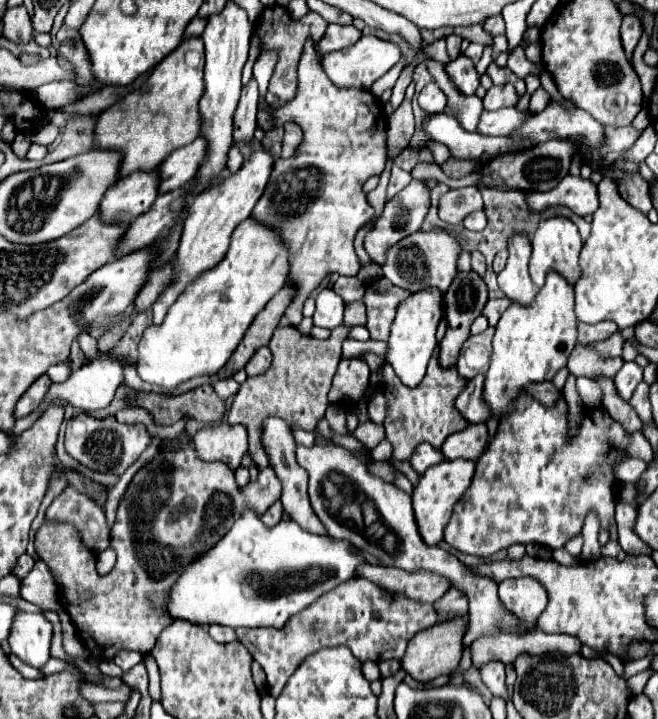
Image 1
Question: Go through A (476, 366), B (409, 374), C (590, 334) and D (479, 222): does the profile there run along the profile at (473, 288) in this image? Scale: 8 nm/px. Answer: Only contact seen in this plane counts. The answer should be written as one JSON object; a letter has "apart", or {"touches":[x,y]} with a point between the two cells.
{"A":{"touches":[461,348]},"B":{"touches":[442,305]},"C":"apart","D":"apart"}

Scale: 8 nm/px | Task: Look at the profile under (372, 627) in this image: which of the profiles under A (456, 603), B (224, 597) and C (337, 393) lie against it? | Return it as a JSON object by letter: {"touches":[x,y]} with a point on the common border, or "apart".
{"A":{"touches":[435,612]},"B":{"touches":[298,611]},"C":"apart"}

